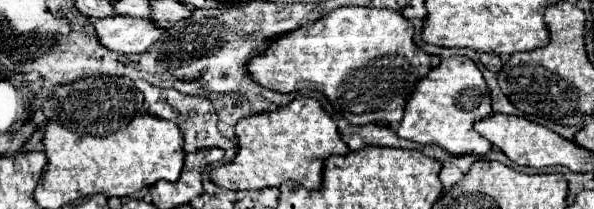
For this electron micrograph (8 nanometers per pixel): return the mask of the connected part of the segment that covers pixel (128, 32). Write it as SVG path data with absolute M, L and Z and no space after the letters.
M113 16L101 20L91 18L91 24L95 24L99 42L103 46L127 54L147 52L165 34L165 30L159 28L153 20L131 16Z

